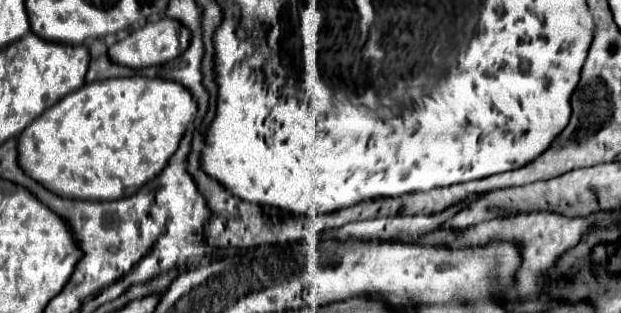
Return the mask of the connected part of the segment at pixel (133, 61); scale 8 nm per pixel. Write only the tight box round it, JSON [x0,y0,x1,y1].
[107,17,191,69]

